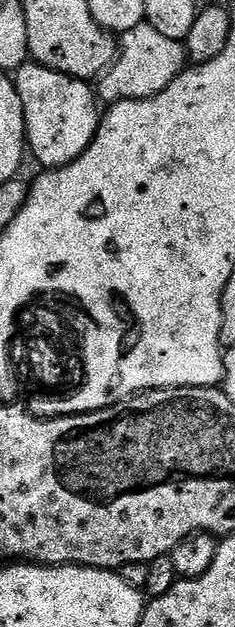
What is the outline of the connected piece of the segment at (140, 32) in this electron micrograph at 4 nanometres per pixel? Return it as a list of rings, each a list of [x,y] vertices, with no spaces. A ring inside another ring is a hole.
[[[147,21],[123,32],[118,43],[118,54],[108,70],[99,76],[98,95],[105,104],[121,103],[127,99],[149,99],[162,93],[186,67],[186,47],[179,39],[158,33]]]

